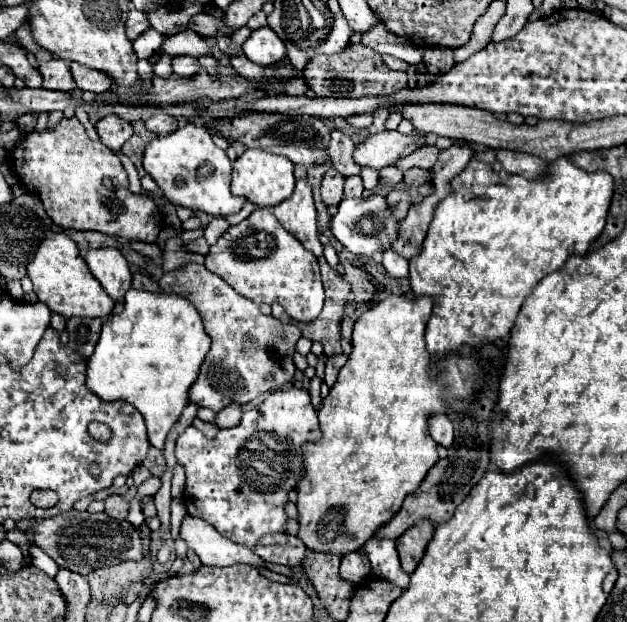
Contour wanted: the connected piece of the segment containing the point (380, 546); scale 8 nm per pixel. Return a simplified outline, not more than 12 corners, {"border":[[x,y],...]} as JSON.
{"border":[[394,540],[364,544],[372,572],[400,588],[410,576],[400,568]]}

